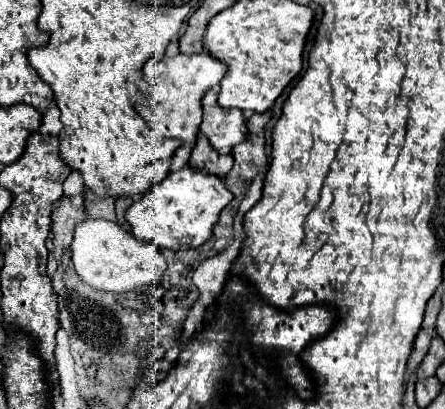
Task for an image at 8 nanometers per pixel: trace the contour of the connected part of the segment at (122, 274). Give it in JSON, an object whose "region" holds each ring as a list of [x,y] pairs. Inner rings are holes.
{"region":[[[83,220],[75,226],[71,242],[71,260],[75,272],[85,284],[105,292],[135,290],[139,286],[161,280],[167,270],[165,258],[153,244],[137,240],[131,232],[109,220]]]}

